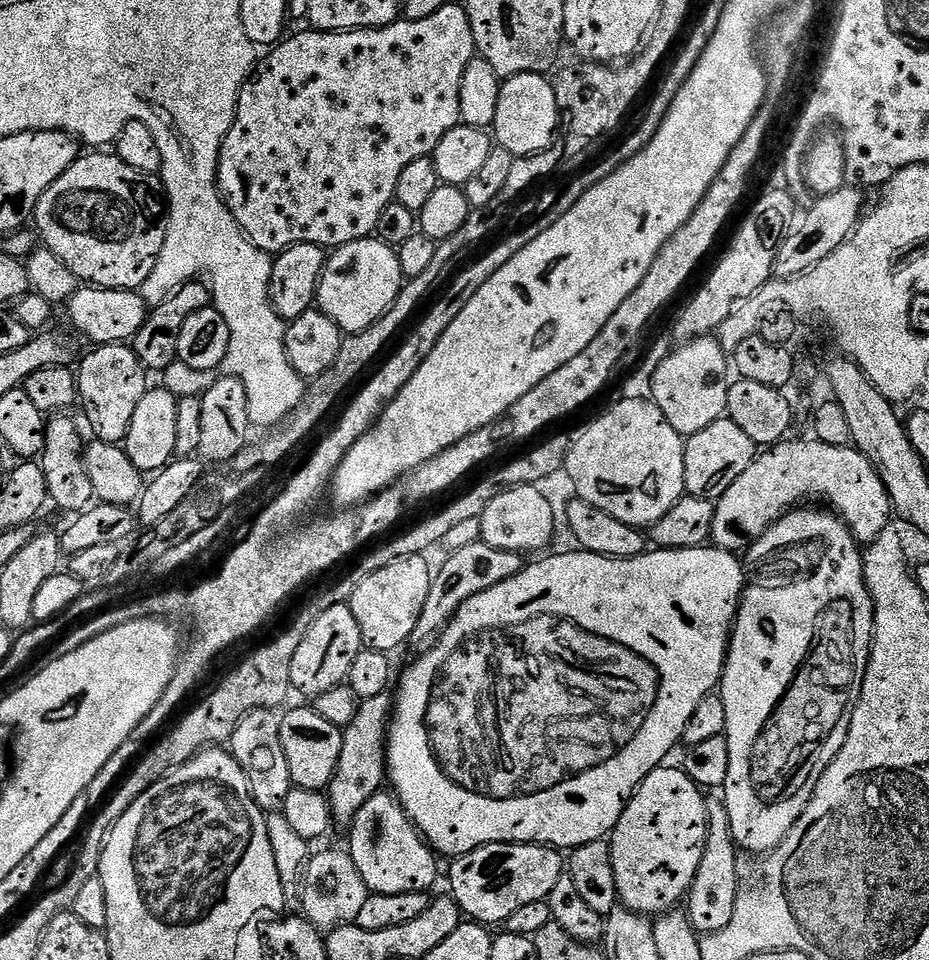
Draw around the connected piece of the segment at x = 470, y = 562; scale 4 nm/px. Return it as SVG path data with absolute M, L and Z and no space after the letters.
M483 542L457 548L450 556L452 557L441 568L437 567L435 569L432 577L432 585L430 586L430 594L426 594L426 606L418 618L418 626L414 626L414 630L412 631L410 644L411 647L416 647L416 650L427 650L431 648L439 640L444 627L454 618L456 611L470 598L474 598L474 594L482 594L482 590L490 590L490 586L498 586L498 582L506 582L506 578L518 574L526 567L525 557L521 553L499 552L494 546Z

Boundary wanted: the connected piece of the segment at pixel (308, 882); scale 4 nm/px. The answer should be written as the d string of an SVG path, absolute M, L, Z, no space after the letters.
M324 850L309 857L304 870L303 902L300 906L305 919L320 931L329 932L344 924L355 923L369 894L365 880L354 866L351 853Z

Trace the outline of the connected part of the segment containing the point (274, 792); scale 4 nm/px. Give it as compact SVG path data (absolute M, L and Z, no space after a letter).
M259 708L246 714L242 722L238 722L238 730L234 730L230 751L250 782L256 805L266 814L281 811L286 802L286 794L290 794L294 786L290 778L290 766L286 766L286 754L282 751L281 713L275 708Z

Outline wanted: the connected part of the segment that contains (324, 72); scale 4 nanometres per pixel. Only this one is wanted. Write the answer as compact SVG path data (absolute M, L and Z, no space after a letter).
M450 2L434 14L417 20L395 20L385 28L354 28L347 32L321 32L307 30L297 36L289 35L271 49L268 57L257 63L253 73L240 90L236 103L236 117L220 148L220 165L216 183L220 185L220 195L234 214L238 226L264 252L279 254L290 246L318 244L325 250L335 250L355 240L369 239L378 226L378 217L386 206L396 199L398 178L410 162L418 162L423 156L431 157L432 152L442 142L446 130L454 130L460 118L460 87L466 66L477 55L474 34L470 30L468 9L463 3Z

